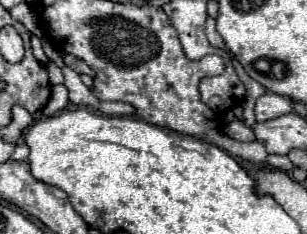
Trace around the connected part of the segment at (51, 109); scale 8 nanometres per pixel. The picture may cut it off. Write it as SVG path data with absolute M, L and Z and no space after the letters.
M52 86L52 96L44 108L46 116L54 116L68 106L68 90L66 86Z

